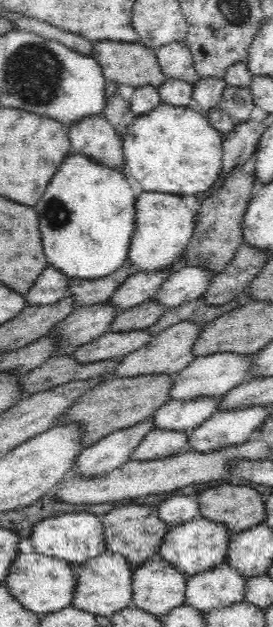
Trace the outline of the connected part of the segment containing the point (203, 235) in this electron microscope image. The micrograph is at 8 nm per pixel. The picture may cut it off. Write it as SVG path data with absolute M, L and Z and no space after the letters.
M239 165L223 179L214 198L202 201L195 221L195 232L185 250L185 266L200 266L209 269L215 276L233 260L240 244L244 242L242 224L255 189L255 173L245 172L243 165Z

